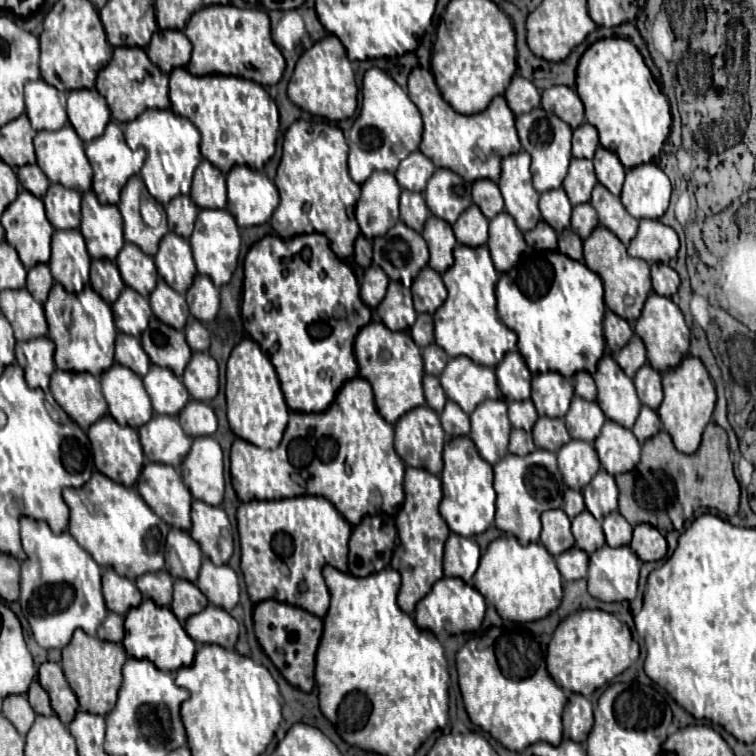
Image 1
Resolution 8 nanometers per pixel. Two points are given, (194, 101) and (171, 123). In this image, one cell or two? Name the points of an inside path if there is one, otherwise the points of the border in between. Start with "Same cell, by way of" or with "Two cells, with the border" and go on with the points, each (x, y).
Two cells, with the border (170, 109), (175, 114), (191, 120), (199, 129), (202, 136), (200, 149), (204, 159)

